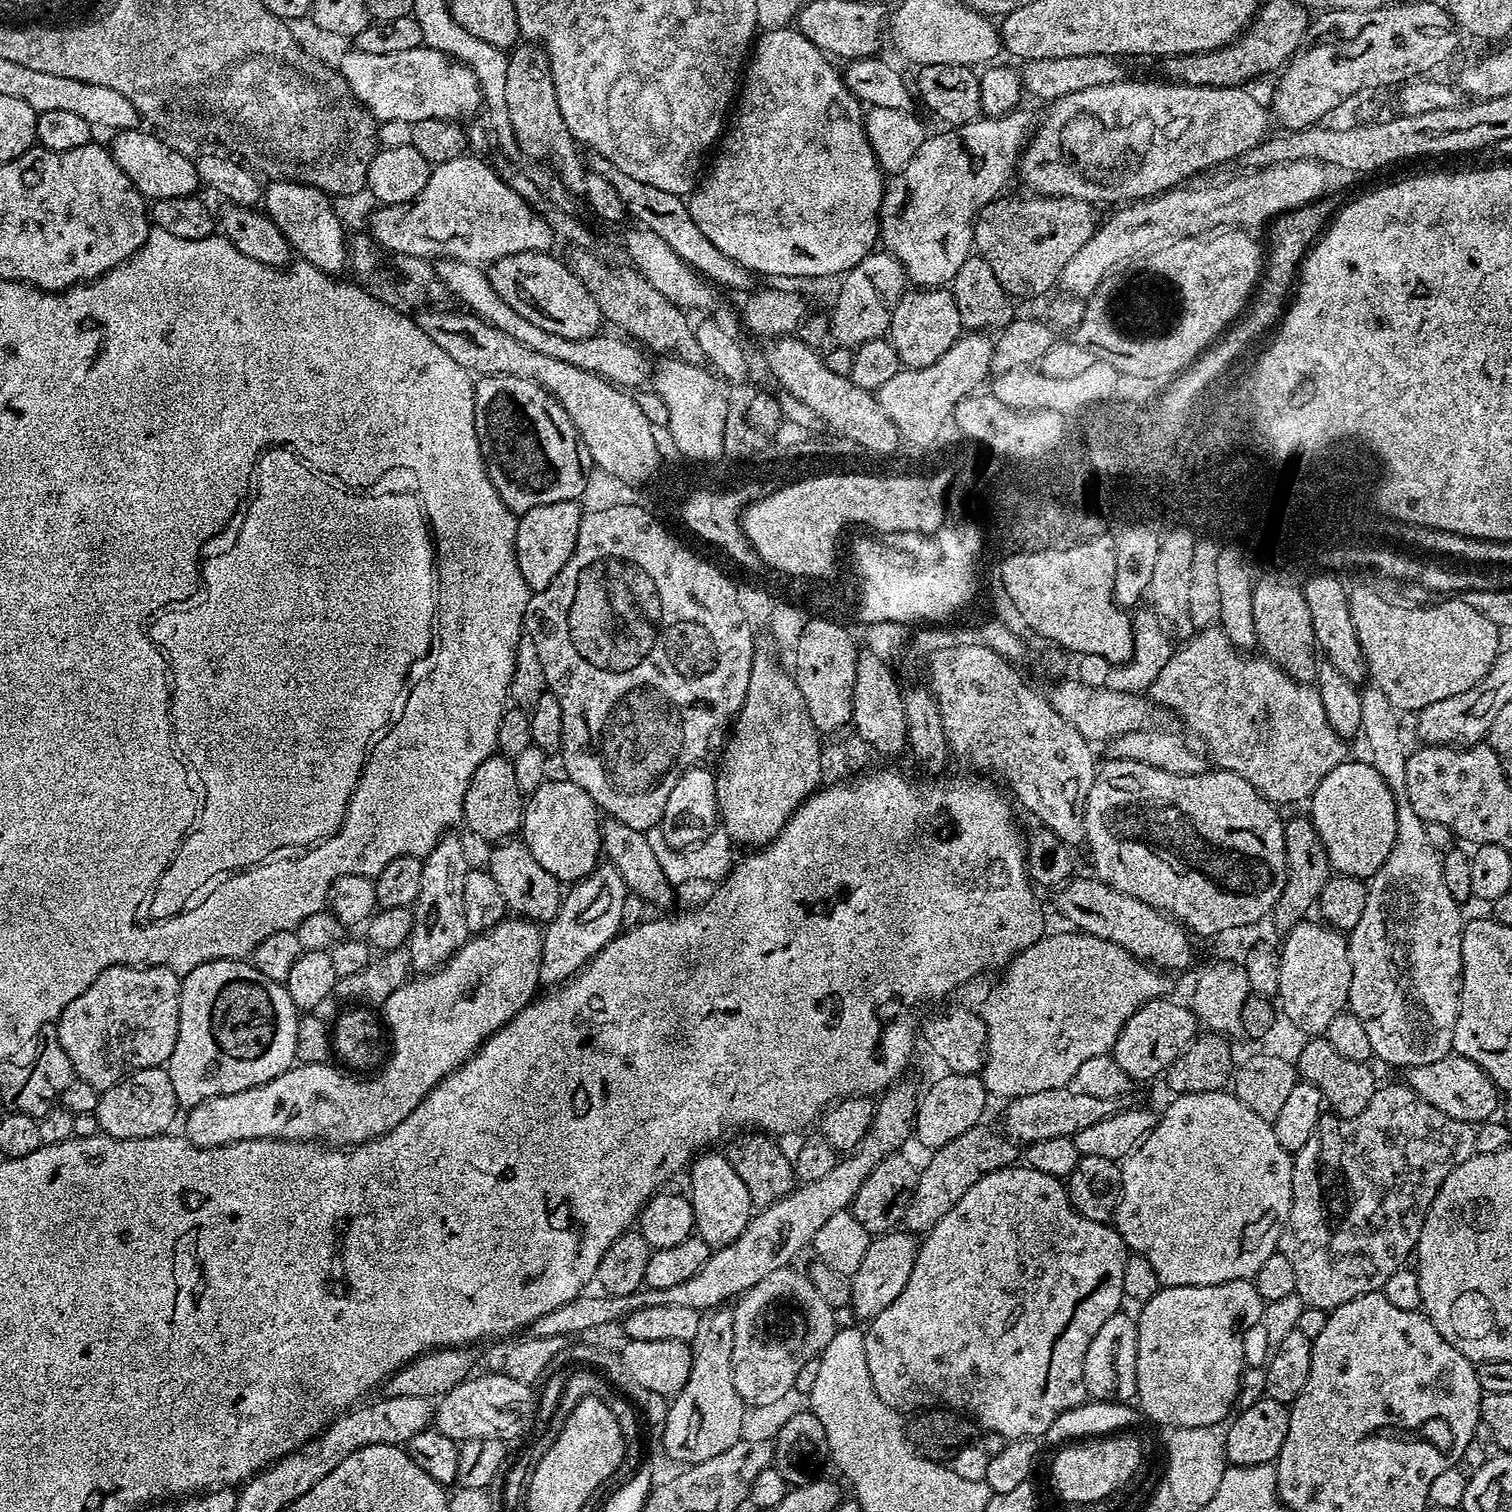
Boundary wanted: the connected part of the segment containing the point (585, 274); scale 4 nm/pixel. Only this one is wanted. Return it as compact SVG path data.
M570 246L566 250L565 264L598 302L600 315L605 321L610 320L624 330L622 332L627 337L647 349L664 352L660 354L671 354L690 366L705 368L709 365L702 346L698 345L695 327L687 318L689 315L658 292L634 266L626 262L609 265L593 249Z

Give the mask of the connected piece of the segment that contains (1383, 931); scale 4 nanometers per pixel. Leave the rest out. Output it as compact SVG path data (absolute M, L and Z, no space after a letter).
M1368 686L1360 692L1360 701L1362 702L1362 740L1368 743L1368 752L1371 763L1375 764L1378 774L1386 782L1390 794L1394 798L1396 807L1396 837L1394 846L1382 862L1382 866L1367 881L1368 893L1366 894L1366 910L1362 910L1362 918L1358 918L1358 926L1354 926L1348 936L1348 957L1352 967L1352 977L1350 978L1350 994L1348 995L1348 1008L1359 1018L1362 1026L1366 1030L1366 1035L1370 1037L1370 1046L1372 1055L1378 1061L1385 1060L1388 1064L1393 1064L1396 1068L1407 1070L1414 1066L1426 1066L1426 1062L1438 1062L1443 1056L1449 1055L1453 1051L1452 1043L1454 1042L1454 1026L1458 1022L1458 1010L1460 1009L1460 976L1464 972L1462 966L1462 934L1464 933L1465 917L1460 917L1462 912L1461 905L1457 904L1454 898L1450 898L1450 890L1446 890L1446 882L1442 878L1442 852L1441 849L1435 848L1430 842L1429 836L1426 835L1426 824L1418 814L1414 814L1414 806L1410 806L1410 794L1406 794L1406 762L1408 761L1409 745L1413 743L1414 732L1408 729L1406 714L1382 690L1375 686Z

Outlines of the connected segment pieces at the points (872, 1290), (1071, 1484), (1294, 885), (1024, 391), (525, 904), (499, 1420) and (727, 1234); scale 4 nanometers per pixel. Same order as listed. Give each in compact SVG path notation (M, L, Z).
M893 1230L871 1241L866 1250L866 1258L862 1258L862 1266L851 1276L852 1302L850 1312L853 1312L863 1322L871 1322L875 1316L882 1314L898 1294L902 1294L902 1286L910 1279L910 1270L914 1270L914 1258L918 1240L907 1230Z
M1109 1434L1103 1438L1085 1438L1079 1442L1068 1442L1059 1449L1061 1451L1052 1460L1052 1488L1064 1499L1065 1505L1085 1504L1104 1500L1109 1494L1123 1485L1127 1477L1141 1471L1140 1444L1128 1434Z
M1307 815L1287 817L1284 820L1284 845L1286 846L1286 886L1282 886L1282 894L1272 907L1270 920L1273 920L1281 933L1287 934L1295 924L1309 915L1308 912L1317 907L1322 890L1334 875L1332 863L1328 861L1326 848L1322 846L1322 838L1318 838L1318 830Z
M1103 358L1095 359L1086 371L1073 378L1054 379L1036 368L1020 368L997 374L991 381L990 394L1011 409L1050 409L1058 414L1077 414L1096 401L1113 399L1122 381L1122 374Z
M509 838L493 848L496 849L489 854L486 869L497 882L507 911L533 922L547 922L555 918L562 899L561 881L556 880L554 874L542 870L538 862L534 862L534 854L530 854L523 839Z
M496 1370L489 1376L473 1375L439 1397L434 1404L434 1427L446 1438L463 1442L470 1438L498 1438L505 1442L516 1440L532 1424L536 1416L533 1385L523 1384Z
M716 1150L701 1151L691 1161L686 1175L688 1175L689 1188L687 1191L690 1193L694 1218L696 1219L695 1235L699 1236L702 1242L706 1242L709 1249L715 1250L725 1248L727 1244L734 1242L734 1238L738 1238L738 1234L742 1234L742 1230L746 1230L746 1226L752 1221L754 1215L754 1203L750 1191L746 1188L746 1183L742 1182L738 1174L735 1173L734 1166L728 1161L727 1155L721 1154L719 1156L718 1153L712 1151Z

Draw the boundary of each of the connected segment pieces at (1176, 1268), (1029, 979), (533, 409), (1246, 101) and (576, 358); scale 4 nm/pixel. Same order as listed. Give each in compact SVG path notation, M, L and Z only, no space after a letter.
M1231 1091L1222 1092L1185 1092L1177 1095L1176 1100L1162 1115L1157 1119L1156 1125L1152 1127L1152 1131L1136 1145L1133 1152L1123 1161L1120 1177L1122 1178L1122 1198L1118 1202L1118 1210L1114 1217L1114 1227L1116 1233L1124 1239L1125 1248L1131 1250L1135 1255L1146 1258L1150 1261L1150 1266L1154 1266L1154 1271L1158 1274L1161 1285L1165 1288L1177 1288L1178 1286L1210 1286L1211 1284L1221 1284L1222 1282L1230 1282L1231 1280L1246 1280L1255 1277L1258 1266L1262 1266L1262 1262L1266 1262L1266 1258L1270 1258L1270 1254L1277 1251L1280 1243L1280 1235L1284 1229L1284 1223L1288 1220L1290 1214L1290 1206L1292 1205L1292 1162L1293 1157L1286 1151L1282 1150L1282 1146L1278 1146L1278 1138L1274 1138L1274 1130L1271 1123L1262 1118L1258 1118L1258 1114L1254 1114L1254 1110L1250 1110L1238 1097Z
M1067 930L1068 932L1056 932L1045 934L1040 937L1038 942L1034 942L1026 950L1019 952L1009 964L1003 969L1004 977L992 988L992 993L984 1000L982 1015L986 1034L988 1035L988 1055L982 1069L982 1079L984 1089L993 1097L1004 1096L1011 1098L1013 1096L1025 1096L1026 1094L1038 1094L1038 1090L1054 1090L1055 1088L1067 1088L1072 1083L1074 1074L1078 1074L1078 1066L1086 1062L1089 1058L1098 1058L1107 1056L1112 1051L1114 1042L1118 1034L1126 1026L1126 1022L1136 1013L1146 1002L1158 1000L1169 995L1168 980L1163 971L1157 970L1153 965L1132 956L1122 946L1103 940L1097 936L1091 936L1085 932L1076 930Z
M482 376L475 381L474 387L474 422L476 423L476 437L480 443L480 453L484 455L484 464L488 467L488 476L494 482L494 486L498 490L498 494L502 498L502 502L506 502L506 506L517 514L529 512L534 506L542 506L550 502L566 502L567 500L579 501L586 490L586 482L588 472L586 470L593 467L592 459L582 451L580 443L580 435L574 426L574 422L570 422L570 418L566 414L564 407L558 403L556 397L550 395L541 384L537 384L535 380L528 378L514 378L513 376Z
M1123 78L1110 85L1091 86L1084 90L1076 90L1072 94L1058 97L1047 105L1044 117L1040 120L1040 125L1035 125L1034 131L1029 135L1023 152L1018 161L1018 180L1025 184L1027 191L1032 194L1042 196L1069 196L1079 200L1097 202L1096 200L1124 200L1120 202L1135 202L1146 200L1150 196L1158 196L1162 192L1167 192L1170 188L1181 187L1185 183L1187 176L1196 176L1199 172L1204 172L1207 168L1212 168L1215 164L1224 164L1227 160L1239 161L1250 146L1258 146L1269 135L1268 120L1270 124L1270 112L1264 108L1251 96L1247 87L1238 88L1203 88L1202 86L1190 86L1189 84L1173 84L1171 82L1159 82L1155 84L1152 80L1129 80Z
M441 257L435 261L433 271L437 280L444 285L447 293L451 292L458 296L459 300L469 311L473 312L482 320L494 325L502 333L516 338L522 345L529 347L540 354L547 354L558 361L569 362L572 366L578 366L587 372L592 372L606 380L611 381L617 387L635 388L643 383L646 384L652 374L652 364L648 362L647 353L633 341L625 337L604 336L597 334L588 339L568 339L561 335L552 334L543 330L540 326L523 318L513 307L509 306L502 298L493 284L490 282L487 271L481 266L462 262L452 257Z

